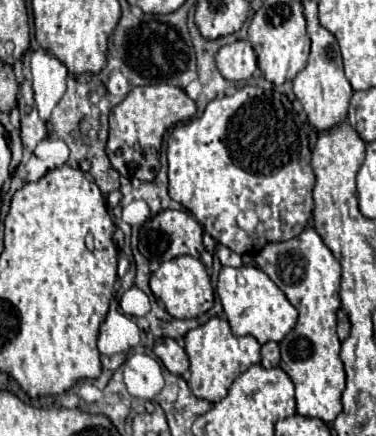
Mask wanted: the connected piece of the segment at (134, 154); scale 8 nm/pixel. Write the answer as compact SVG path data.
M157 84L133 88L109 114L109 140L105 152L111 166L127 180L153 182L159 172L159 148L163 134L173 124L191 118L195 110L195 102L177 86Z

